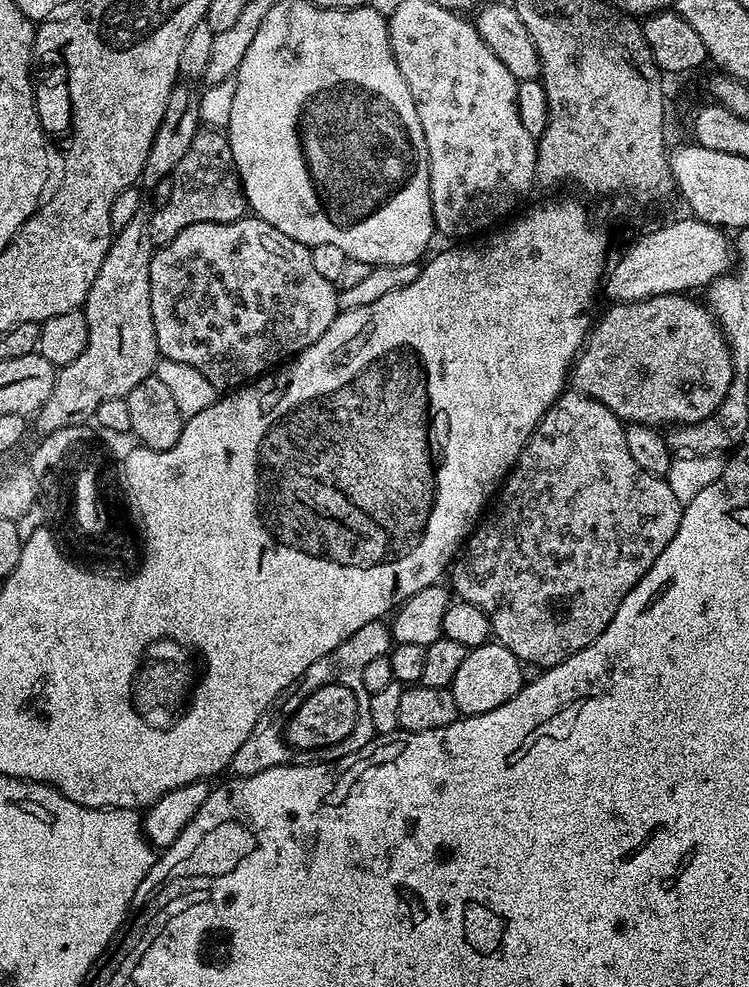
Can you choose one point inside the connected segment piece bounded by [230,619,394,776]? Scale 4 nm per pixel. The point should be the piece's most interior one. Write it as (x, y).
(266, 746)

